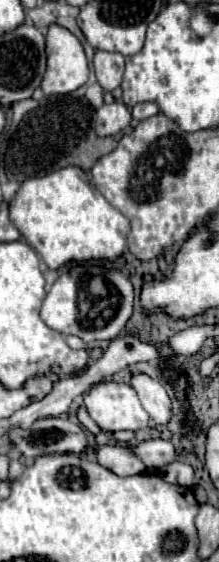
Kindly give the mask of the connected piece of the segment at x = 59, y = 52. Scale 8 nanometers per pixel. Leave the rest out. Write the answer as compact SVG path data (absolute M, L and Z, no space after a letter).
M58 24L48 26L46 34L48 66L42 78L44 94L68 94L88 80L88 60L80 40Z

